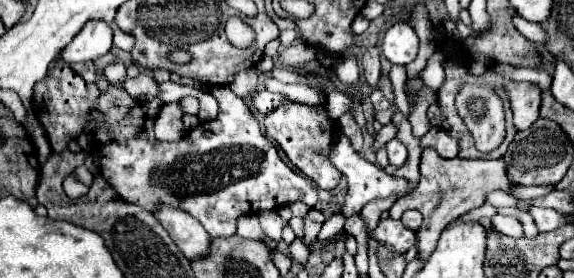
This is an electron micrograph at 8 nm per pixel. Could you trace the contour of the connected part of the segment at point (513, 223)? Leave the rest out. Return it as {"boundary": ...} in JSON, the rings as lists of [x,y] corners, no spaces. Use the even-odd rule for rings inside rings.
{"boundary":[[[496,215],[492,219],[491,229],[506,233],[510,237],[522,237],[524,235],[522,223],[518,219],[514,219],[514,217],[504,217],[504,215]]]}

